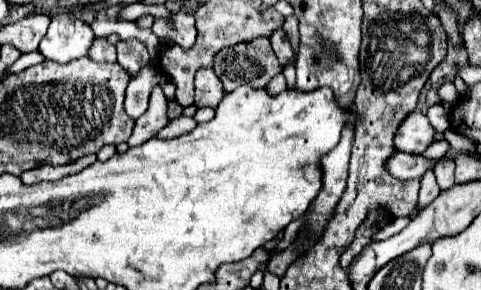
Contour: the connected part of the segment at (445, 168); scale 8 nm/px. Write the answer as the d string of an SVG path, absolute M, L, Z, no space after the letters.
M444 156L440 160L436 160L434 164L434 176L436 182L440 186L440 190L448 190L450 186L454 186L454 160L450 156Z

